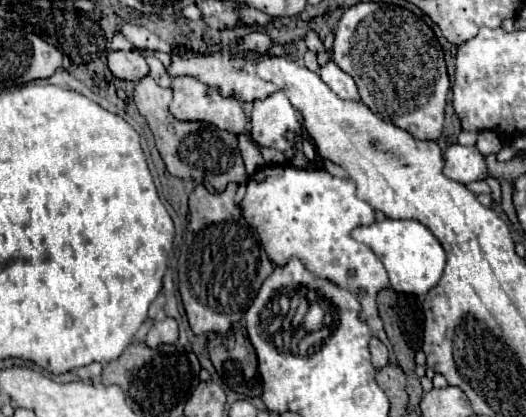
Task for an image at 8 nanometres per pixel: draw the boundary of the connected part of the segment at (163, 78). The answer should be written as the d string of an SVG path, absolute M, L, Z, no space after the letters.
M136 49L136 51L142 53L142 55L146 57L148 67L150 67L150 77L152 77L158 85L162 85L162 87L170 87L170 75L168 75L168 71L164 69L164 65L160 63L160 59L154 57L154 55L148 55L148 53L142 51L142 49Z

